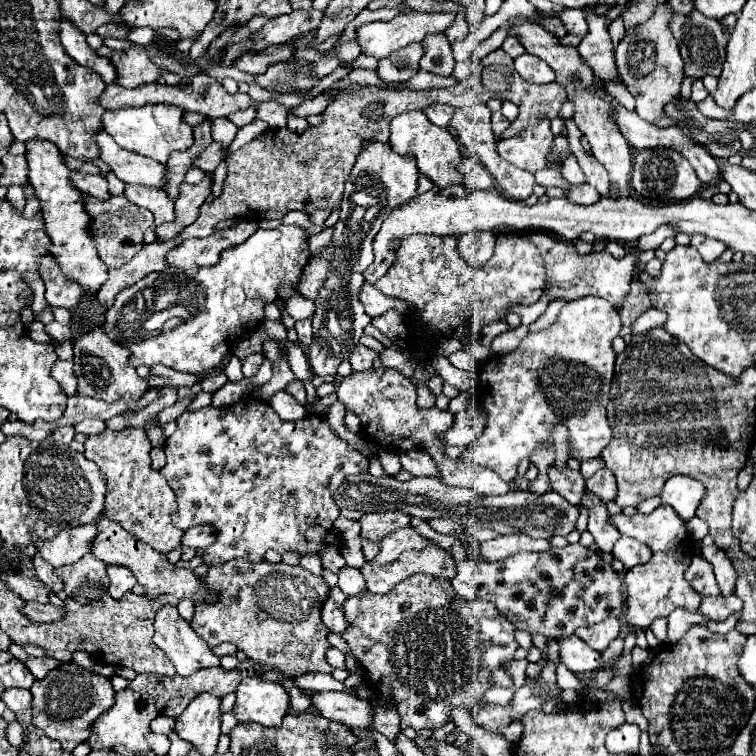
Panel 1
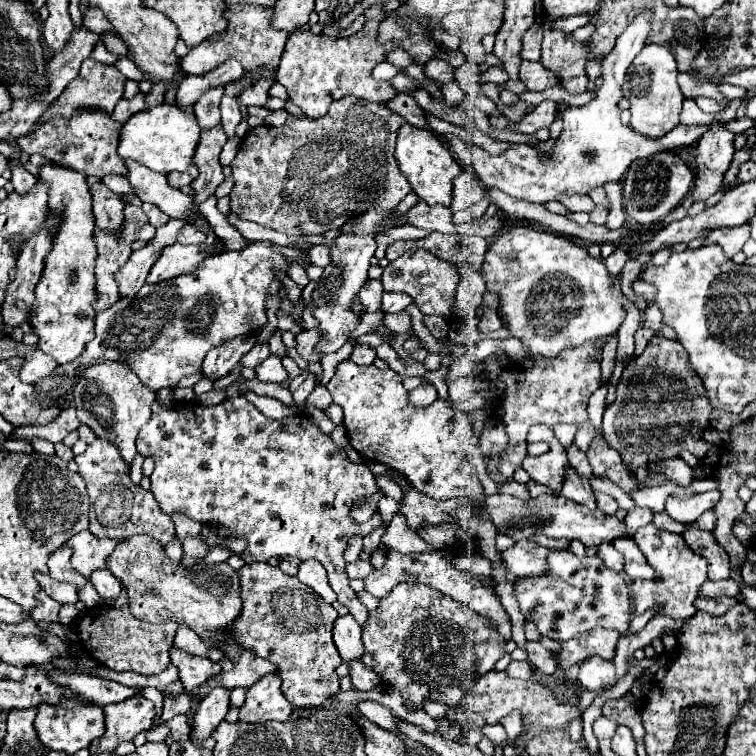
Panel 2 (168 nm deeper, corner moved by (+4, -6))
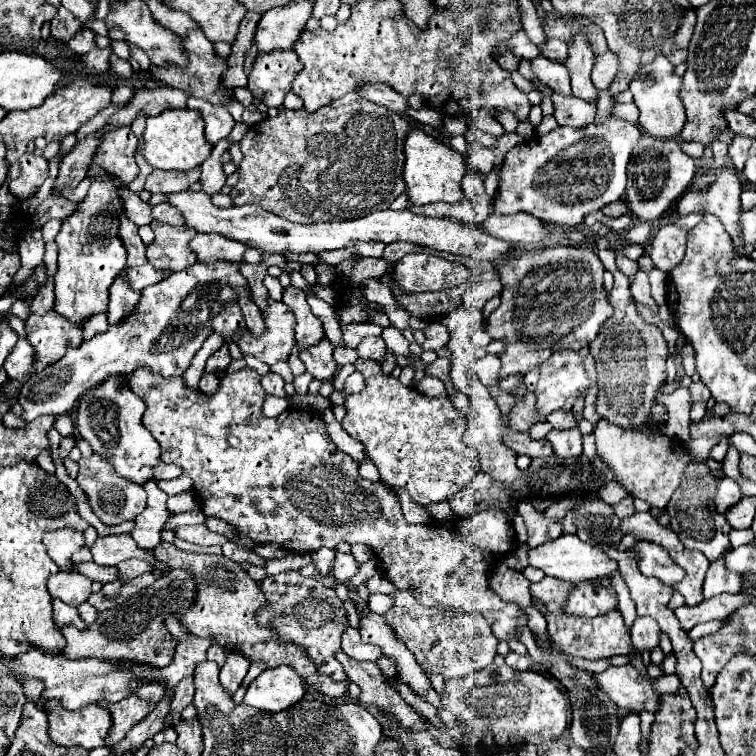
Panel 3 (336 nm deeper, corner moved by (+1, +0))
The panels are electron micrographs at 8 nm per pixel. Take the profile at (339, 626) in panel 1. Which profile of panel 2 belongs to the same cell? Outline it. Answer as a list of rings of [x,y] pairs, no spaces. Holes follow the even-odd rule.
[[[350,614],[336,618],[332,636],[334,636],[334,644],[336,644],[342,660],[356,660],[364,652],[364,646],[360,640],[362,628],[356,626],[356,620]]]

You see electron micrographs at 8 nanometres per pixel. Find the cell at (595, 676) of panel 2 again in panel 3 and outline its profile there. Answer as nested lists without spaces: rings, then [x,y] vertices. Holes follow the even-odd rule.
[[[611,666],[605,672],[595,674],[595,680],[619,708],[637,714],[643,710],[655,714],[659,710],[661,694],[653,690],[653,680],[641,676],[633,666]]]

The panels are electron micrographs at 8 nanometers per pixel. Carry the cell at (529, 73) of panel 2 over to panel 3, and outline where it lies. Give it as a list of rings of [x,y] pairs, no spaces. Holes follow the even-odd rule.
[[[537,56],[535,60],[531,60],[531,68],[535,72],[535,76],[547,84],[551,90],[555,92],[563,92],[565,96],[571,94],[571,86],[569,86],[569,72],[565,68],[565,64],[561,62],[553,62],[545,56]]]

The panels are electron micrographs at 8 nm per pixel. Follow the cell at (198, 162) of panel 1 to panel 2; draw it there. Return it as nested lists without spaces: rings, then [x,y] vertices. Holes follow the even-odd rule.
[[[192,164],[192,166],[188,166],[188,170],[184,170],[184,172],[172,172],[172,174],[168,174],[168,182],[170,182],[170,186],[174,186],[174,188],[180,188],[180,186],[186,186],[186,184],[190,184],[194,178],[198,178],[198,168]]]

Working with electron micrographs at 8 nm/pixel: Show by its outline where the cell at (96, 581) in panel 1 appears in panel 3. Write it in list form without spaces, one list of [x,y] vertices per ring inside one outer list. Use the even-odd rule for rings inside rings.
[[[61,528],[61,530],[47,530],[43,534],[43,544],[47,546],[47,552],[55,560],[55,564],[61,570],[69,570],[71,554],[77,552],[81,546],[85,546],[85,540],[83,532],[77,532],[73,528]]]

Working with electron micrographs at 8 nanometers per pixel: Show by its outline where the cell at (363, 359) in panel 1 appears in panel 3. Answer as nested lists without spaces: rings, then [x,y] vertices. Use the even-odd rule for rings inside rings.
[[[375,336],[363,338],[363,342],[357,346],[357,352],[361,358],[371,358],[377,362],[385,360],[385,356],[387,356],[387,348],[385,348],[383,338],[375,338]]]

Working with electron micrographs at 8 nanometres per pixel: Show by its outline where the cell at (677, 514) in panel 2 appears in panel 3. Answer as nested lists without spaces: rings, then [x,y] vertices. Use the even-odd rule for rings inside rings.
[[[723,478],[719,482],[719,488],[717,488],[717,494],[715,494],[715,506],[717,506],[717,512],[719,514],[725,514],[729,508],[733,508],[739,500],[741,500],[741,490],[737,486],[735,480],[731,478]]]

